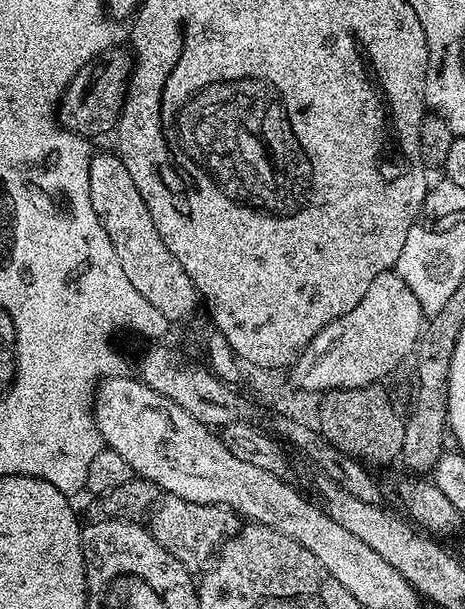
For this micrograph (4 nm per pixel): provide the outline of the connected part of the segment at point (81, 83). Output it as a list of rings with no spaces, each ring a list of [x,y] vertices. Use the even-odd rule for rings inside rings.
[[[125,48],[105,49],[99,57],[87,61],[80,71],[66,84],[56,110],[56,120],[63,129],[78,133],[87,139],[95,139],[118,124],[122,105],[126,101],[126,86],[130,84],[132,57]]]

